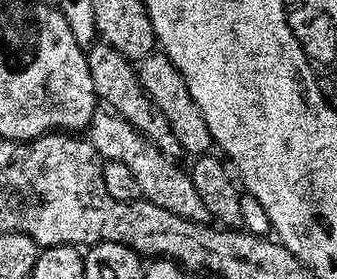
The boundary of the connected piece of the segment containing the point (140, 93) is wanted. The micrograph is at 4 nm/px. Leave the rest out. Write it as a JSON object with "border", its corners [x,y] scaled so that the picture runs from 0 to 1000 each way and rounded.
{"border":[[[285,143],[267,176],[255,179],[258,222],[264,226],[264,269],[276,269],[276,312],[285,351],[306,362],[326,401],[344,405],[359,427],[371,427],[389,452],[424,487],[478,556],[510,570],[531,570],[546,559],[537,513],[525,513],[525,484],[513,484],[513,455],[490,430],[490,412],[466,398],[466,384],[430,341],[430,326],[412,294],[412,265],[404,237],[359,183],[323,168],[306,147]]]}

